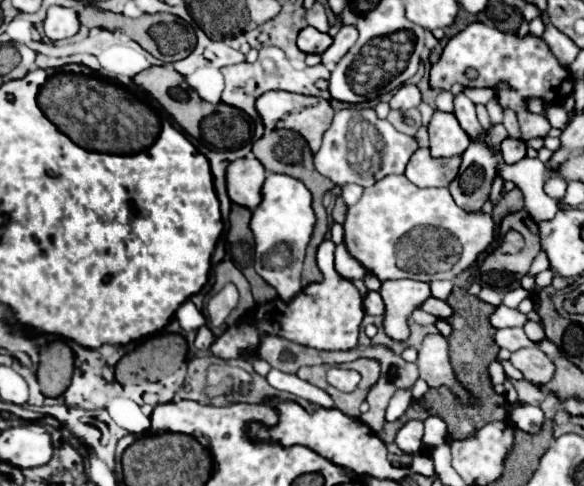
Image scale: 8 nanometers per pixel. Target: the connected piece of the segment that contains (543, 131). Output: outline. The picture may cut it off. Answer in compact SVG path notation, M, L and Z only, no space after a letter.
M521 97L509 101L509 105L517 105L517 117L521 127L521 141L529 141L533 137L545 137L551 129L549 121L543 115L533 115L525 111L525 103Z

